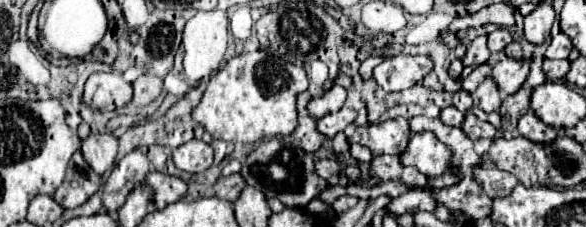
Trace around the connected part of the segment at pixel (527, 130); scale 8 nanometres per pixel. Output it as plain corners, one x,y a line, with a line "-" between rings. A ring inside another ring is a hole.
529,110
525,116
519,118
517,130
519,130
521,136
525,136
525,138
531,140
531,142
541,142
541,144
545,144
545,142
553,142
553,138
557,138
557,130
551,128
551,126
547,126
545,122
541,122
541,120
533,114
533,110

